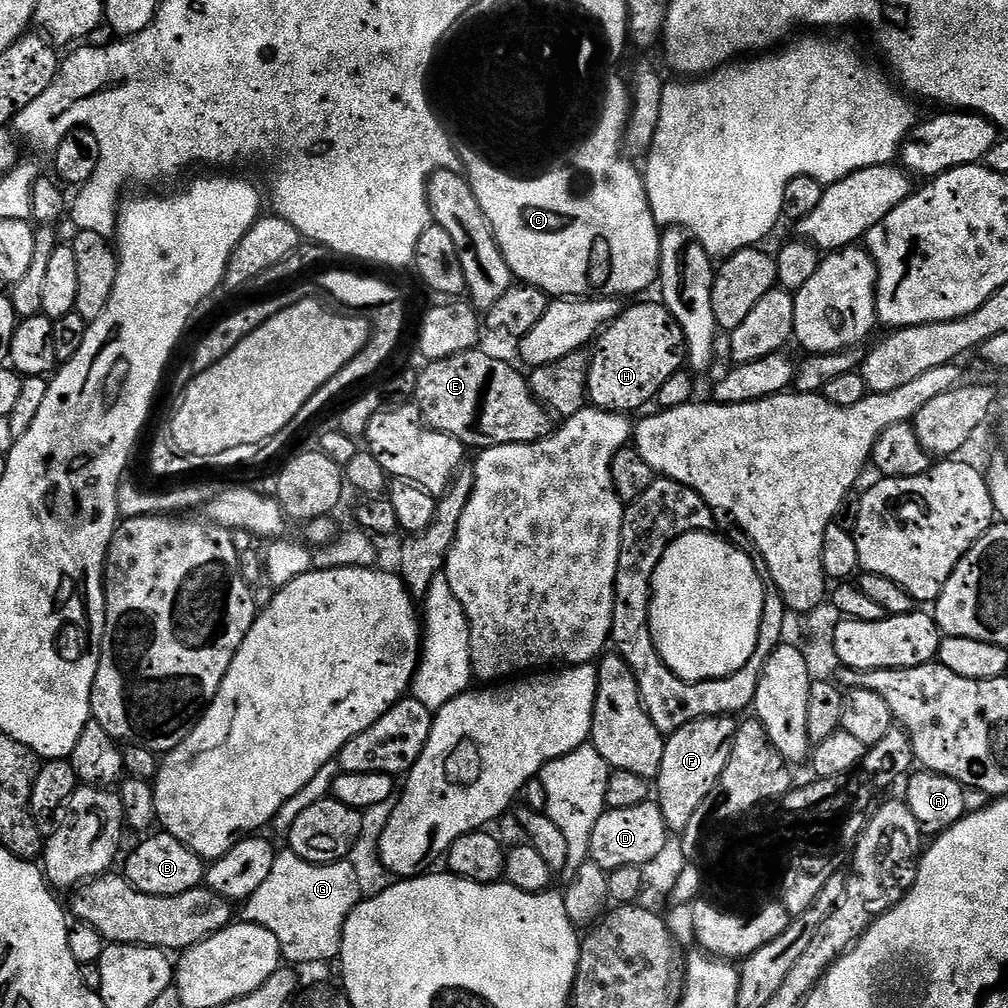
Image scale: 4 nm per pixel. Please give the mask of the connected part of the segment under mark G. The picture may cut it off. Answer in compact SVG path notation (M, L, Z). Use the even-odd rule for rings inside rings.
M291 850L279 853L271 868L266 882L254 890L254 894L243 905L243 919L270 930L278 938L283 959L289 965L324 964L327 960L335 961L340 955L342 934L346 926L346 918L356 909L362 899L360 893L360 876L352 865L351 859L339 860L333 864L315 864L298 858Z

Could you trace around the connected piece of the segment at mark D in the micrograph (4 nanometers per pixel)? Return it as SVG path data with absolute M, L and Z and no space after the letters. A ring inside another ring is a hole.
M649 798L642 806L629 806L627 810L608 808L596 821L590 834L590 860L610 873L622 866L648 866L664 852L670 833L666 826L666 818L662 814L659 803Z

